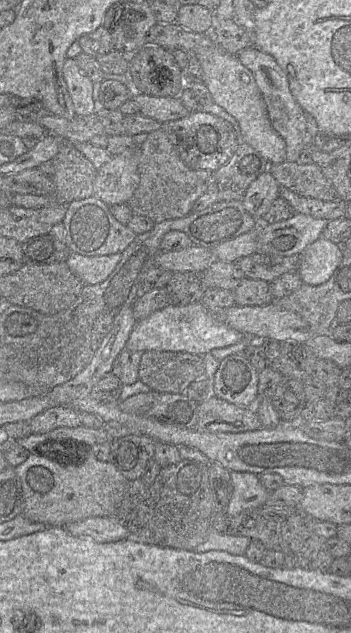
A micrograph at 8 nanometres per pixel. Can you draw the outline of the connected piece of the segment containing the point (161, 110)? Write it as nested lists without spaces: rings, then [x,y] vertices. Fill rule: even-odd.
[[[134,92],[131,98],[139,105],[140,114],[160,123],[178,120],[190,113],[179,97],[156,97]]]

